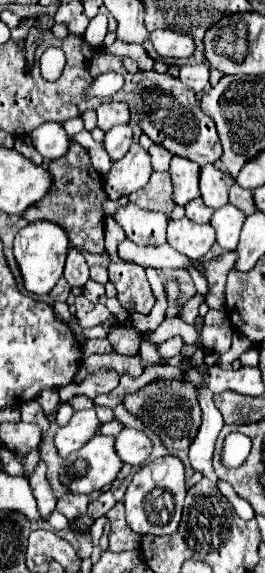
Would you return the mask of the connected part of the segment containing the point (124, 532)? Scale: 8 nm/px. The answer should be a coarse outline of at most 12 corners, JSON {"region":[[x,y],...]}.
{"region":[[118,501],[110,517],[108,551],[122,553],[140,543],[124,521]]}

